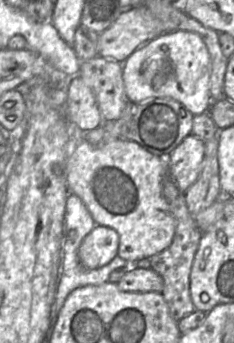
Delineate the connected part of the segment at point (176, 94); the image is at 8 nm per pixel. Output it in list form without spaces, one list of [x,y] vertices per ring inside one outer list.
[[[189,31],[165,32],[136,49],[123,63],[125,94],[130,102],[169,97],[180,102],[194,116],[207,113],[213,101],[210,95],[211,58],[201,37]]]

